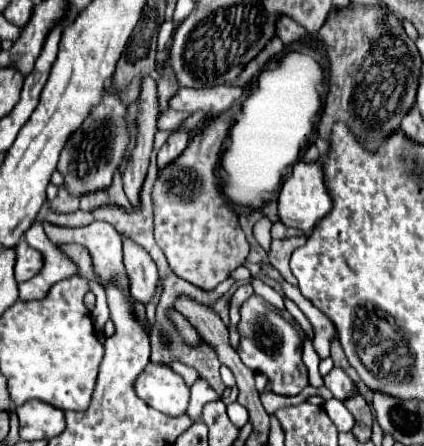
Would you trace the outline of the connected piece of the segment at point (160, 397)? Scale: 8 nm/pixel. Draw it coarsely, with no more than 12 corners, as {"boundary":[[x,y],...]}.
{"boundary":[[147,365],[137,395],[171,417],[185,415],[189,387],[171,367]]}

